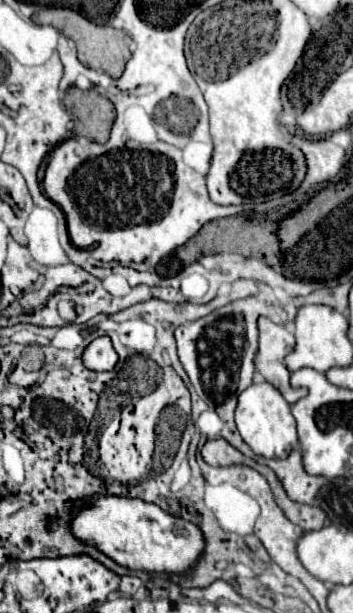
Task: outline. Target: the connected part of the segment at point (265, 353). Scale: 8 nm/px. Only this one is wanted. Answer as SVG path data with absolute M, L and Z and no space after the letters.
M265 316L259 318L259 348L253 360L255 368L269 384L281 392L289 404L295 404L307 394L303 388L291 388L289 370L283 364L283 358L293 350L293 346L295 336L285 326L279 326Z

